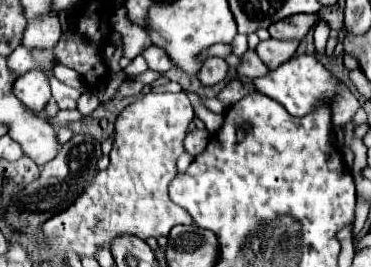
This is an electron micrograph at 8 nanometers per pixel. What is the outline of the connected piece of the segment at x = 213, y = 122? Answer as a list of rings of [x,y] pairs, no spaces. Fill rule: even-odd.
[[[187,93],[187,97],[193,101],[193,107],[195,107],[195,111],[197,111],[197,117],[205,123],[207,131],[209,131],[209,133],[219,131],[221,125],[223,125],[223,115],[217,115],[217,113],[213,113],[213,111],[209,111],[207,107],[203,107],[203,105],[199,103],[199,95]]]

